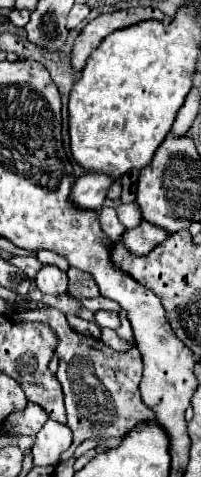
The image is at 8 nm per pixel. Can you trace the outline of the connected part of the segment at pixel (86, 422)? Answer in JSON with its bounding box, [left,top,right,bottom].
[18,308,150,460]

